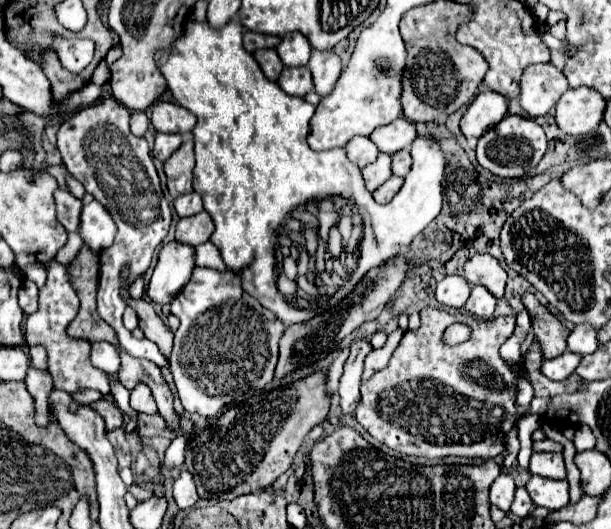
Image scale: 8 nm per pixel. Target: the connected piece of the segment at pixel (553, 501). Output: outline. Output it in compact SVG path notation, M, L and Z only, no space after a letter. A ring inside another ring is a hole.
M531 476L527 482L527 492L533 498L535 506L543 506L549 510L559 510L569 504L567 480L551 480L541 476Z

